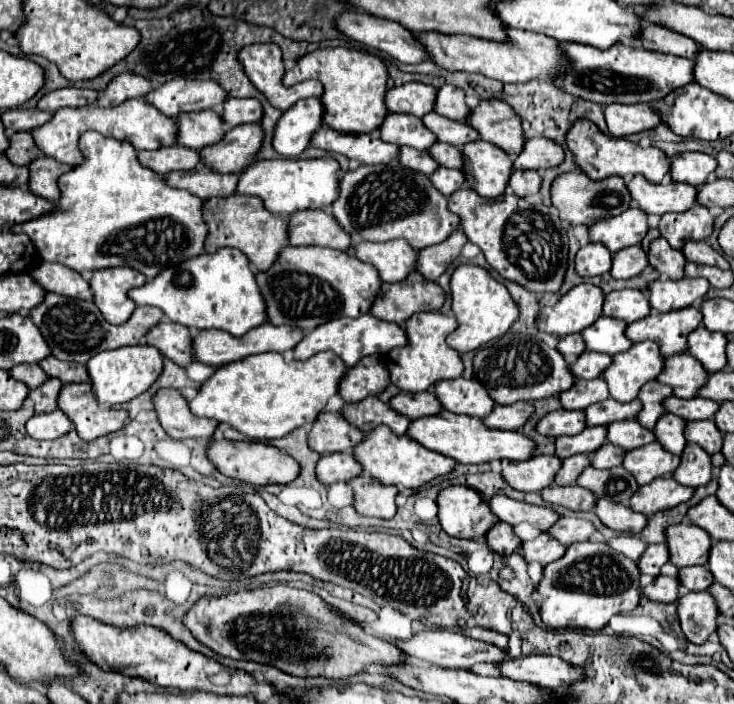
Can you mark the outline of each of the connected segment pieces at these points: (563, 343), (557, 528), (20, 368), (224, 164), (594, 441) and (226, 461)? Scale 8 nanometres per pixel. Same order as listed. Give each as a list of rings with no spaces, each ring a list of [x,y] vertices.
[[[575,333],[575,335],[563,337],[563,339],[559,339],[559,345],[557,345],[557,351],[563,353],[563,357],[567,359],[567,363],[571,363],[573,359],[577,359],[585,349],[587,347],[585,347],[585,341],[583,341],[581,333],[579,335]]]
[[[559,519],[551,529],[549,535],[557,537],[557,541],[561,541],[563,545],[571,545],[577,541],[589,541],[589,537],[595,533],[597,529],[593,527],[591,521],[587,519]]]
[[[29,363],[15,365],[13,369],[9,369],[9,373],[17,381],[23,381],[29,389],[37,389],[37,385],[41,385],[41,383],[45,383],[49,379],[49,375],[39,365],[29,365]]]
[[[261,125],[233,127],[221,143],[201,149],[201,163],[221,173],[241,173],[255,161],[263,137]]]
[[[587,427],[579,435],[571,437],[557,437],[557,451],[559,459],[577,455],[577,453],[595,453],[603,443],[607,443],[607,429],[605,427]]]
[[[211,441],[209,443],[209,459],[211,463],[227,477],[251,483],[251,485],[271,485],[271,483],[291,483],[297,479],[297,473],[301,471],[297,461],[283,453],[281,449],[269,445],[269,443],[259,443],[259,441]]]

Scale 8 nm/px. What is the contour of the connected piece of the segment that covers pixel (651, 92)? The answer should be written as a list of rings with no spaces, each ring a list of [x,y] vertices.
[[[563,43],[561,49],[565,49],[565,57],[573,61],[573,69],[565,73],[565,77],[557,77],[561,85],[557,83],[559,89],[565,89],[565,93],[573,93],[573,97],[581,97],[583,101],[593,101],[599,105],[609,105],[609,103],[651,103],[655,99],[661,99],[675,91],[681,85],[693,83],[693,59],[685,57],[675,57],[675,55],[665,55],[665,53],[655,53],[647,51],[643,47],[625,47],[613,45],[613,49],[593,49],[591,45],[573,45],[573,43]]]

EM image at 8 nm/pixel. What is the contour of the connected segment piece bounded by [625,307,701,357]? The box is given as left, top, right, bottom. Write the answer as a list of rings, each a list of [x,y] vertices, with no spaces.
[[[695,307],[657,313],[651,311],[649,317],[627,325],[625,335],[633,341],[655,341],[663,357],[671,357],[687,351],[687,335],[701,325],[701,311]]]

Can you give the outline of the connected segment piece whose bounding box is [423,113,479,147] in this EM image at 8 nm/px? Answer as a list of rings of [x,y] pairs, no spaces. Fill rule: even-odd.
[[[427,113],[423,117],[423,123],[439,137],[439,141],[455,145],[455,147],[463,147],[469,141],[477,141],[479,139],[479,133],[469,123],[453,121],[453,119],[441,117],[437,113]]]

